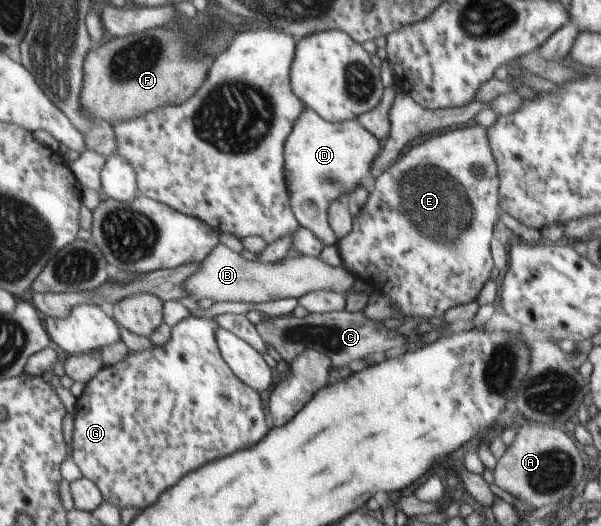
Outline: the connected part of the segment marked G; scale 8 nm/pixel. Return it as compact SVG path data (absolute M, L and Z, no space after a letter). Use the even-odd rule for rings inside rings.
M193 316L181 320L178 324L171 328L171 335L168 342L163 345L153 345L152 348L143 351L129 351L124 360L113 364L112 366L103 366L92 380L89 380L84 387L83 393L77 398L74 410L74 431L71 442L71 457L80 468L83 477L90 479L100 489L103 496L103 502L112 503L120 508L138 508L144 510L150 504L154 504L158 500L158 496L168 490L170 486L174 486L182 476L186 476L188 472L200 468L206 462L212 462L216 458L224 458L234 454L236 450L244 450L244 448L252 448L256 442L260 442L268 433L268 424L266 423L266 414L264 414L264 406L260 400L258 391L244 384L230 370L226 361L222 358L215 337L215 330L218 328L215 318L207 316Z

